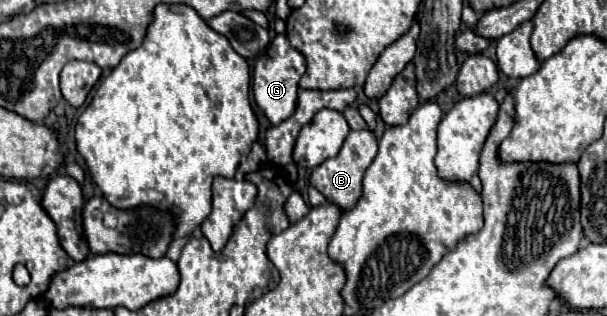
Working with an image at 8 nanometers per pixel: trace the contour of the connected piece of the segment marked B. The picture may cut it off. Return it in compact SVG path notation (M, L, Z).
M361 129L361 131L351 131L339 151L337 157L323 161L319 167L313 169L309 183L327 197L327 201L335 203L341 211L349 211L355 207L355 203L359 201L359 197L363 195L363 175L367 171L367 167L371 165L373 157L377 155L377 139L369 129Z

